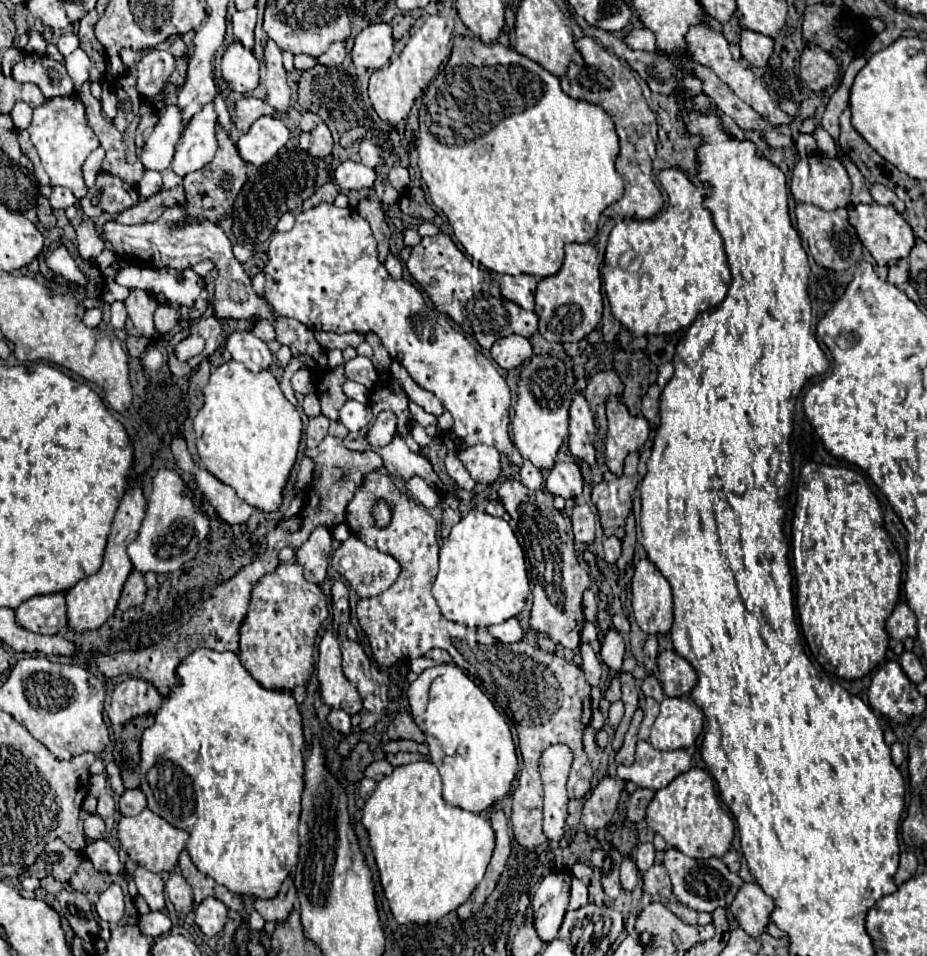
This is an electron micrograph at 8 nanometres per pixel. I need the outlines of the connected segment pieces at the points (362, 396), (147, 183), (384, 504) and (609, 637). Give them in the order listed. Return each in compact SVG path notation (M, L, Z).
M346 380L342 384L342 390L348 398L356 400L356 402L368 402L368 396L370 396L370 390L358 382L352 382L352 380Z
M146 170L140 184L138 184L138 192L142 198L150 198L152 194L156 194L162 188L162 178L160 172L150 172Z
M378 500L378 502L374 504L372 516L374 516L376 526L380 526L380 528L388 528L390 522L392 522L392 504L390 504L388 500Z
M610 628L604 638L602 638L602 660L608 668L620 672L622 668L622 660L624 660L624 650L626 650L626 642L622 638L622 634L616 628Z

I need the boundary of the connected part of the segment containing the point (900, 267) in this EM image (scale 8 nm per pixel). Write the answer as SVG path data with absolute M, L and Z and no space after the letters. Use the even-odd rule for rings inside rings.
M898 260L898 262L894 262L894 264L890 266L888 282L900 286L900 284L908 282L908 276L910 276L910 264L908 264L908 260Z

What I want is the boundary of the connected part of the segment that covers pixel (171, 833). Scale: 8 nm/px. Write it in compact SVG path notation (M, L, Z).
M144 808L140 814L122 818L118 822L118 838L120 838L120 846L128 852L132 862L144 864L150 872L172 872L178 864L180 852L186 848L190 834L186 830L174 828L164 818L160 818L152 810Z

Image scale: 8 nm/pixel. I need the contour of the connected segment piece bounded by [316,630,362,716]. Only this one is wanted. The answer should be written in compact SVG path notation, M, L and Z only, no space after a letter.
M326 630L320 646L318 646L318 680L320 680L320 696L322 702L330 708L344 710L350 716L362 710L362 700L358 690L346 680L342 672L342 656L340 642L332 630Z

